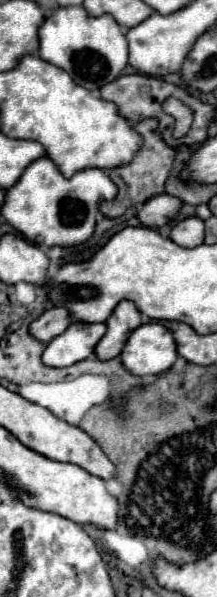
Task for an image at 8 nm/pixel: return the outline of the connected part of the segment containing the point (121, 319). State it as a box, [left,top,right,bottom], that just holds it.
[96,300,144,360]

